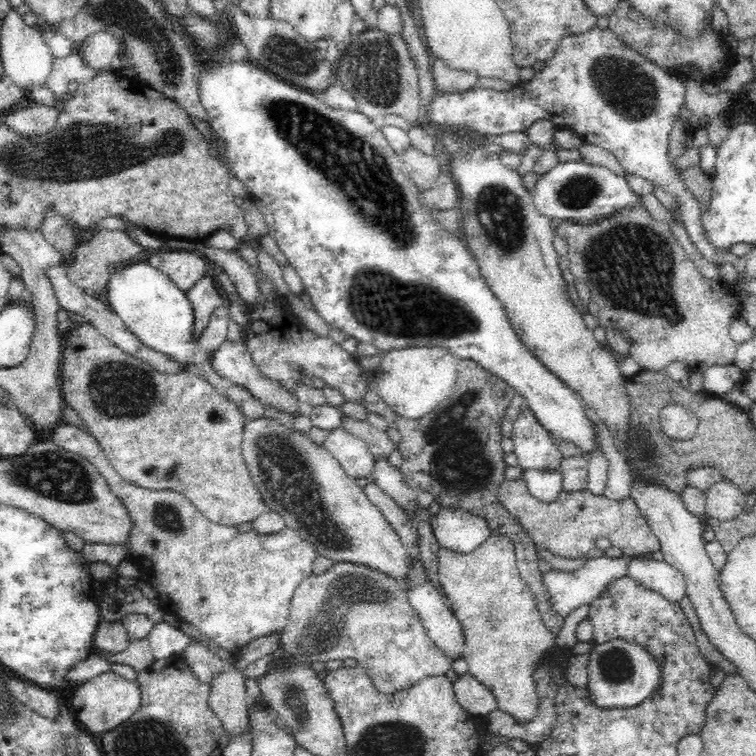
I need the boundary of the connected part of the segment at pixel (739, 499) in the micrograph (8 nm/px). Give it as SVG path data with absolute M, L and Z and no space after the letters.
M720 482L710 486L706 492L706 518L712 520L732 520L734 516L742 514L742 508L746 504L746 494L730 482Z

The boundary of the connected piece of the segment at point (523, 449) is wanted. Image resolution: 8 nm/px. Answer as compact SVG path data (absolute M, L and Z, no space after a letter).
M524 406L512 430L514 454L522 472L558 472L562 464L562 452L554 444L554 436L540 424L536 414Z

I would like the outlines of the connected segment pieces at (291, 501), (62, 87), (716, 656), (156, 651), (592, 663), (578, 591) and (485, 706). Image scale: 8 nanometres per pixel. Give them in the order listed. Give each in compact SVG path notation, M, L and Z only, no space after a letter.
M278 418L250 420L244 424L242 456L246 462L246 470L250 470L250 480L262 494L268 512L280 514L286 526L298 530L302 538L308 540L320 556L344 564L364 564L392 578L408 578L410 552L414 550L406 548L400 542L398 532L394 532L394 528L388 524L382 512L368 500L364 488L358 488L356 480L344 472L342 464L330 454L330 450L324 444L316 444L308 432L304 434L288 430L284 424L278 422Z
M74 50L70 56L66 58L54 58L54 64L52 64L52 72L48 76L48 88L52 90L52 94L56 96L58 104L62 104L62 100L66 100L66 96L70 96L70 90L68 90L68 84L72 80L80 82L80 84L86 84L90 82L92 78L96 76L96 72L92 72L78 50Z
M684 598L682 600L682 604L680 604L680 608L682 608L682 612L684 612L684 616L688 618L688 622L690 622L690 628L694 628L694 640L696 640L696 644L698 644L698 650L702 652L702 656L706 656L706 660L710 660L714 666L720 666L722 668L722 672L726 674L726 676L740 676L740 670L738 670L738 666L736 664L732 664L712 642L710 642L710 638L708 638L708 634L702 630L702 624L700 624L700 618L698 618L698 614L696 614L696 610L694 610L694 604L690 602L690 598Z
M166 620L154 624L152 632L148 634L148 640L150 640L150 646L152 646L154 662L166 660L174 654L182 654L190 646L190 642L194 642L188 636L184 636L180 632L180 628L168 624Z
M608 640L596 644L588 658L588 698L598 710L626 710L646 702L660 686L662 672L650 652L630 640Z
M660 550L656 552L646 552L644 556L622 556L622 558L592 558L582 570L574 572L574 574L564 574L564 572L546 572L542 576L542 584L546 586L546 596L550 600L552 612L562 616L562 620L566 620L572 612L576 612L580 606L590 606L598 594L604 592L604 588L608 588L608 584L612 584L614 580L620 580L624 576L628 576L630 564L638 560L650 560L650 562L664 562L664 556Z
M462 674L458 680L454 680L454 700L466 714L474 718L486 718L494 710L498 710L496 698L490 690L486 690L478 680L472 678L472 674Z

